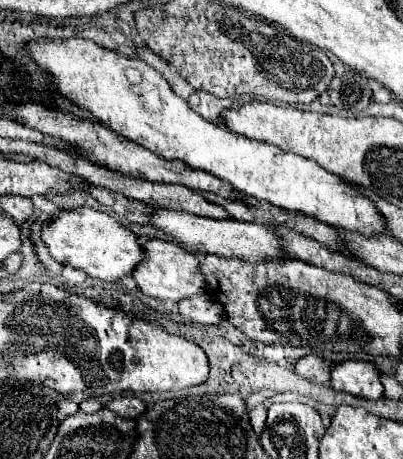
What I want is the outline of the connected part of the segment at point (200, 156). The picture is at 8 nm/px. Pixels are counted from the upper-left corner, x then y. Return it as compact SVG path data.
M83 38L39 40L31 42L27 50L63 96L85 108L101 124L129 136L129 140L137 140L137 144L151 152L201 168L233 184L233 188L247 196L311 216L327 226L359 232L363 236L387 232L385 218L377 206L361 194L357 184L323 170L313 160L283 152L273 144L249 140L201 118L169 88L159 72L149 68L149 64L129 60Z

